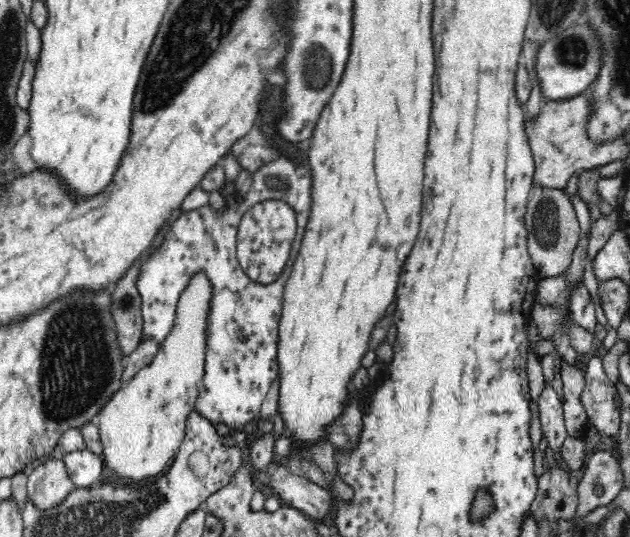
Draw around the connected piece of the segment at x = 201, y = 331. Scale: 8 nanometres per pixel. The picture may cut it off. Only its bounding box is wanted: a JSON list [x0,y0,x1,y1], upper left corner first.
[96,271,215,481]

